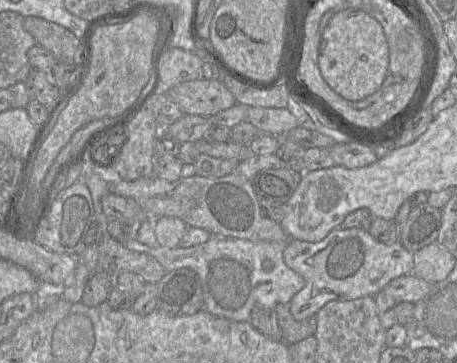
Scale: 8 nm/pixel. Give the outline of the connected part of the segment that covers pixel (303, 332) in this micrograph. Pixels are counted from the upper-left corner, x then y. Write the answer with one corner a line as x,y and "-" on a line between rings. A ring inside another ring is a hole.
290,303
278,304
275,311
285,343
295,344
315,335
317,330
316,315
297,321
291,314

